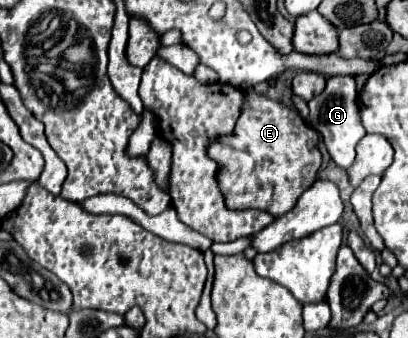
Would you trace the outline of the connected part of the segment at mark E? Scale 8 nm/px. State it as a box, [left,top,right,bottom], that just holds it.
[207,87,321,217]

